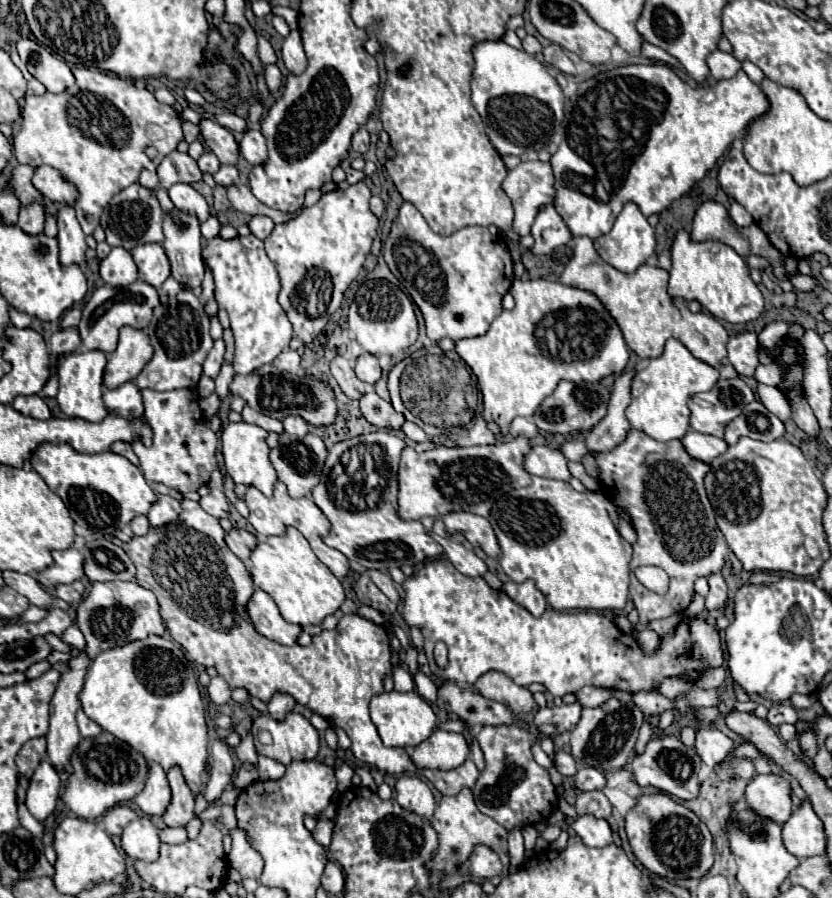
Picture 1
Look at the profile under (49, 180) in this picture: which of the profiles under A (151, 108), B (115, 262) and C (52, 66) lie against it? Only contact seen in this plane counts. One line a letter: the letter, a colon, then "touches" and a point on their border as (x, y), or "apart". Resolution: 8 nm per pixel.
A: touches (62, 177)
B: apart
C: apart

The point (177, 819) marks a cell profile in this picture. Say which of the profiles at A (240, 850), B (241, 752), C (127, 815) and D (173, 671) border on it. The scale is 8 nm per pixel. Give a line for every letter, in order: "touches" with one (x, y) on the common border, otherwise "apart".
A: apart
B: apart
C: apart
D: touches (184, 776)

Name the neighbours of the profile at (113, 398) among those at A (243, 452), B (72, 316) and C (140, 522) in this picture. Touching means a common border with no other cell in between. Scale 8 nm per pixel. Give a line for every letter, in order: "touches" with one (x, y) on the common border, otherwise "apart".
A: apart
B: apart
C: apart

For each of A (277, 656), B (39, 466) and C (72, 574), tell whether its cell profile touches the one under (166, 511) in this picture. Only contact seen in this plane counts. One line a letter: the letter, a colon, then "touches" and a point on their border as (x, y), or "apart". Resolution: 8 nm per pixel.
A: touches (175, 519)
B: touches (152, 504)
C: apart

